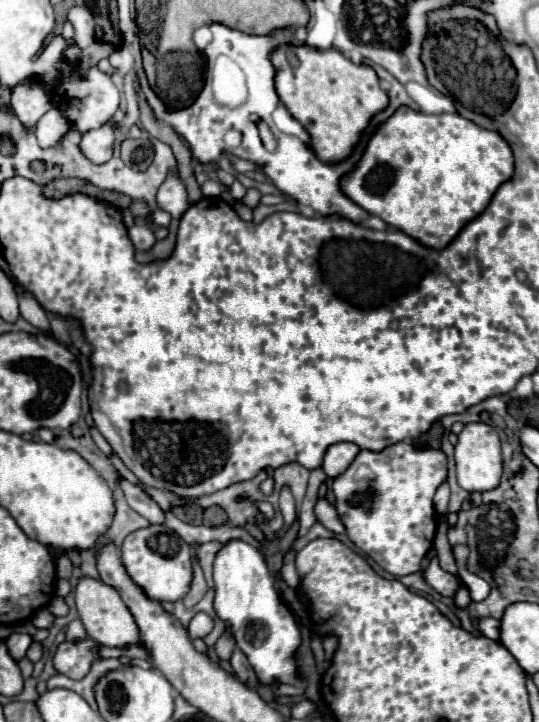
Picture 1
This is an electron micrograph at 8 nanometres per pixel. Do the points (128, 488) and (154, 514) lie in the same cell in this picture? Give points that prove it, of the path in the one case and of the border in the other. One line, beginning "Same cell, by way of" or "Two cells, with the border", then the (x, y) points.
Same cell, by way of (145, 499)

